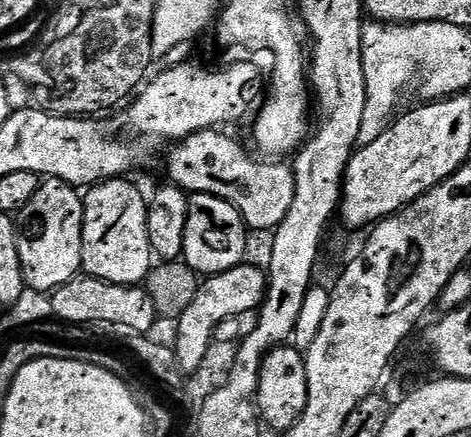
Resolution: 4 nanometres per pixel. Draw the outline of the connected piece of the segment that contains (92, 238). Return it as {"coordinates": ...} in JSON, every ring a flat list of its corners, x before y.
{"coordinates":[[116,178,114,180,101,180,97,184,92,184,86,189,83,196,83,267,82,271,88,276,104,280,105,282,113,282,114,284,126,284,128,286,139,286,146,281,153,267,153,253,149,246,149,226,147,225,147,202,148,197,143,196,143,192,135,184,130,184,130,179]]}

